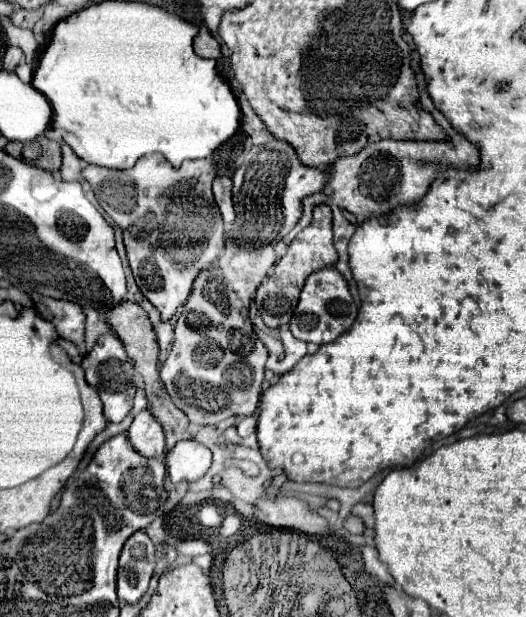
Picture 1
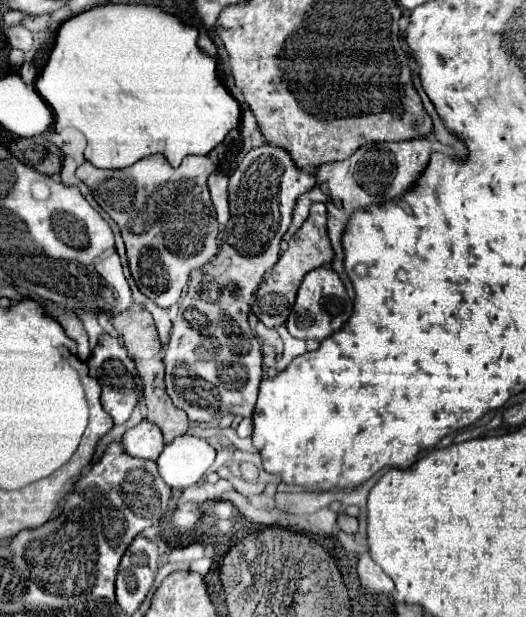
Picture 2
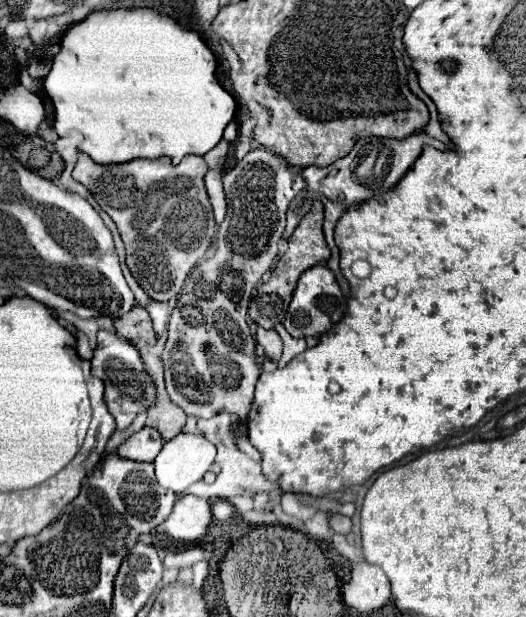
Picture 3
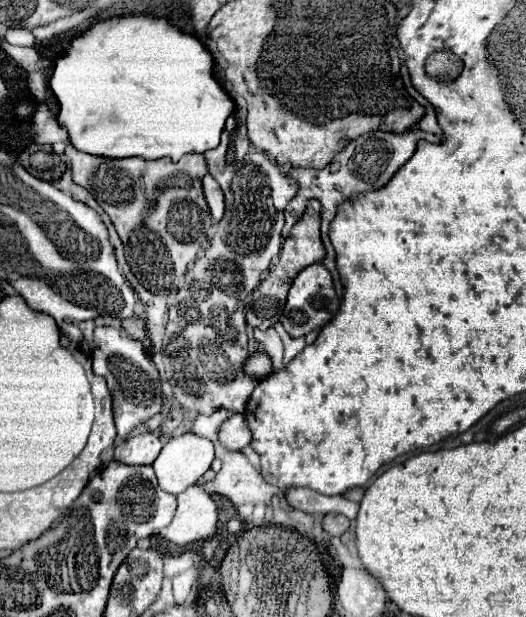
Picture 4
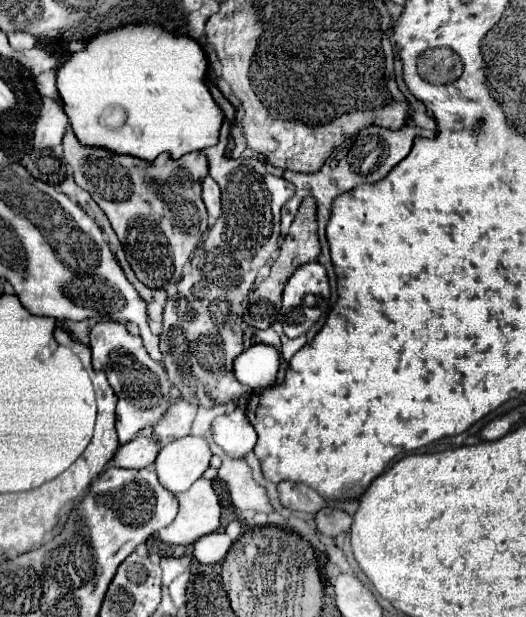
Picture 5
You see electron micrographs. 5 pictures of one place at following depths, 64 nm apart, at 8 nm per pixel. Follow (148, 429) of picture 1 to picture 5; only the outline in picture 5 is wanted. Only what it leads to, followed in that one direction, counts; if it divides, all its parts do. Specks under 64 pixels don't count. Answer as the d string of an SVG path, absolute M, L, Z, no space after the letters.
M134 438L128 444L118 448L112 462L118 468L140 470L140 468L150 466L156 460L158 452L160 452L160 448L154 438Z

